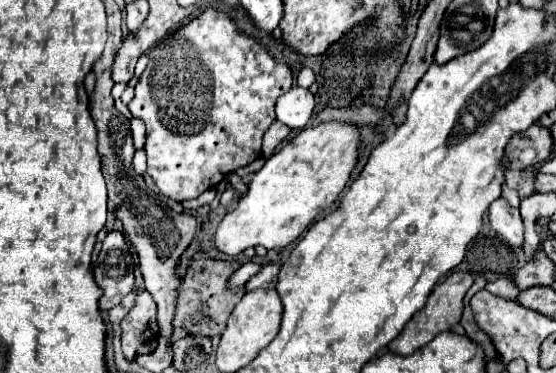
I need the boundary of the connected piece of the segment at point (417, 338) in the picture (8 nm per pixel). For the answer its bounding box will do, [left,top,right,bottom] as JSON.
[388,272,474,356]

